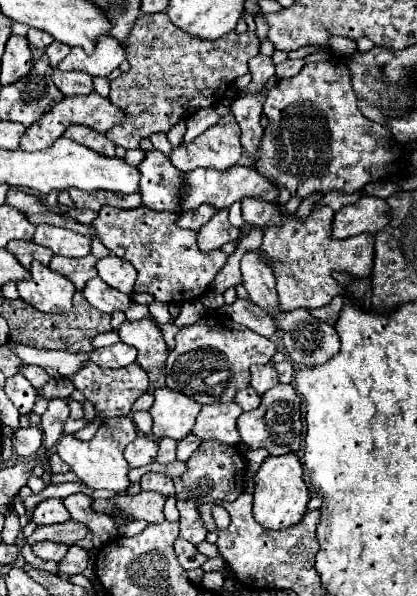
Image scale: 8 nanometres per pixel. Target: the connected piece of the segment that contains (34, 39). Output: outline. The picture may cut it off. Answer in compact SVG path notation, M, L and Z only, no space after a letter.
M29 28L29 32L27 32L27 40L29 40L29 44L31 44L33 48L39 48L39 50L47 48L47 46L53 42L51 36L47 36L47 34L39 32L39 30L33 30L33 28Z

